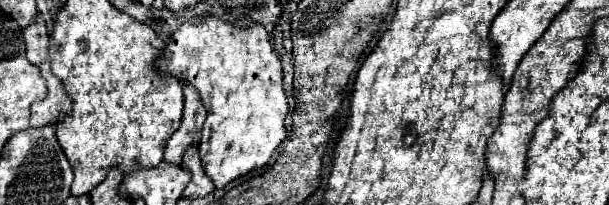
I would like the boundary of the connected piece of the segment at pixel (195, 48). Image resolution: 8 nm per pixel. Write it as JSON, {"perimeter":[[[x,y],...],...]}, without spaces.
{"perimeter":[[[200,16],[196,22],[184,22],[170,34],[170,40],[162,48],[162,54],[156,58],[154,66],[164,70],[164,74],[174,74],[180,78],[180,82],[188,82],[198,90],[208,112],[198,148],[202,166],[216,188],[222,188],[238,176],[244,176],[270,162],[274,150],[286,138],[284,118],[288,112],[288,102],[282,88],[282,64],[274,54],[270,36],[262,24],[242,28],[238,24],[224,22],[218,16]]]}

